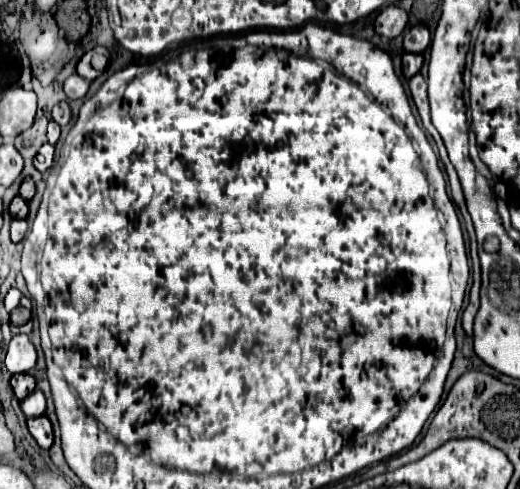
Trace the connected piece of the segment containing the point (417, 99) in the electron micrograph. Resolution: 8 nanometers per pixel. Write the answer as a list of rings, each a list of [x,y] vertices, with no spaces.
[[[417,73],[413,79],[409,79],[409,89],[411,89],[411,97],[413,97],[413,103],[417,107],[417,113],[423,121],[423,127],[429,131],[429,135],[435,139],[437,145],[441,145],[441,137],[439,133],[435,131],[435,127],[431,125],[431,119],[429,119],[429,103],[427,103],[427,81],[421,77],[421,73]]]

